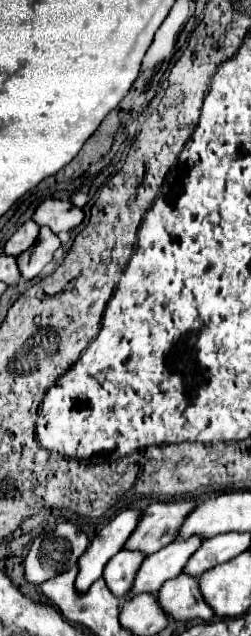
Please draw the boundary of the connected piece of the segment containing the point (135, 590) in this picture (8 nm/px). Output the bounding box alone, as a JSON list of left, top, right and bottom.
[123,538,201,600]

